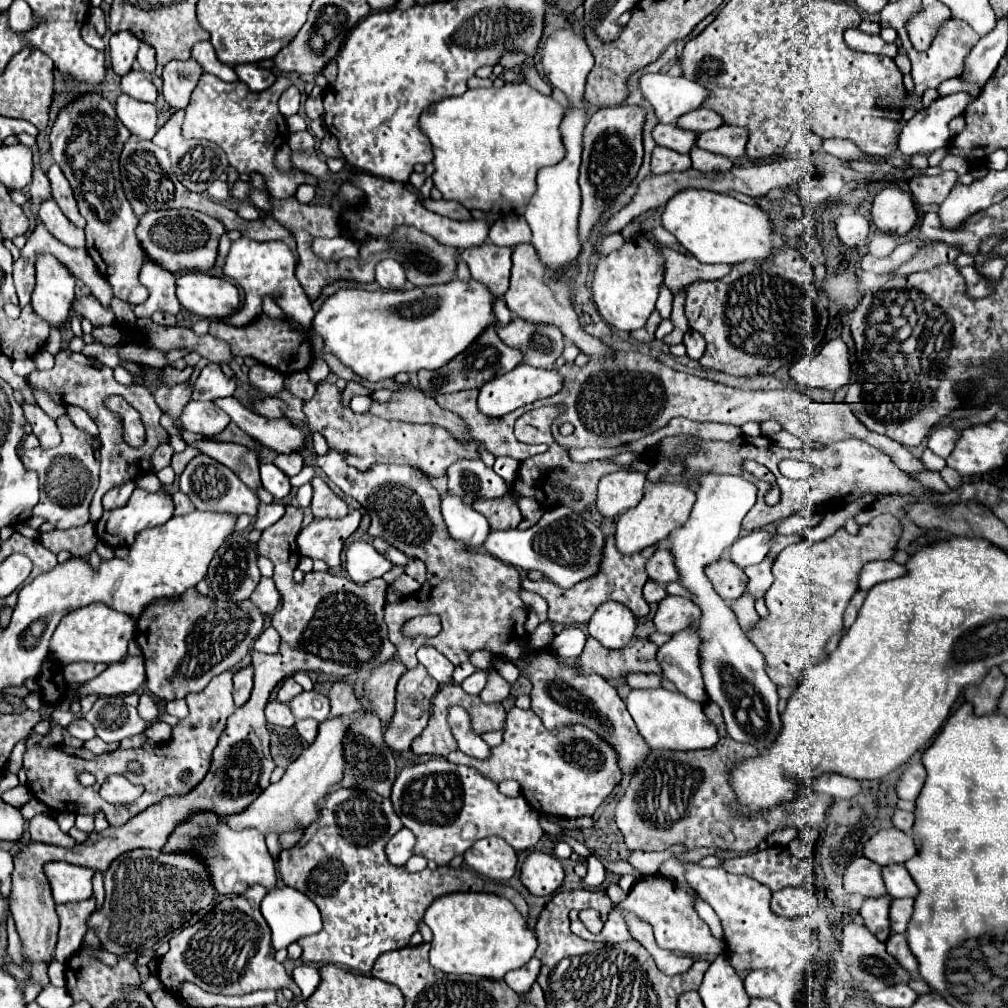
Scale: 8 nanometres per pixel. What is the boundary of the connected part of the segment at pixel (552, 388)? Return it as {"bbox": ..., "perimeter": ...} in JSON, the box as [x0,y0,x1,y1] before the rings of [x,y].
{"bbox":[479,363,559,417],"perimeter":[[[525,363],[517,365],[513,371],[509,371],[507,375],[501,375],[501,377],[495,377],[491,381],[487,381],[481,391],[479,391],[479,411],[485,413],[485,415],[491,415],[491,417],[503,417],[511,411],[515,411],[517,407],[523,407],[523,405],[529,405],[537,399],[543,399],[543,397],[551,397],[551,393],[559,391],[559,373],[555,369],[547,371],[547,369],[539,369],[539,367],[529,367]]]}

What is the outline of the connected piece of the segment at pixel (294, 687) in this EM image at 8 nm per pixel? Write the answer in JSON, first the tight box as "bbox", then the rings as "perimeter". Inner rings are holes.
{"bbox":[277,677,303,703],"perimeter":[[[287,677],[285,681],[283,681],[283,685],[279,687],[279,691],[277,691],[277,699],[279,701],[283,701],[283,703],[289,703],[295,695],[299,695],[303,689],[301,689],[301,685],[299,683],[295,683],[291,677]]]}

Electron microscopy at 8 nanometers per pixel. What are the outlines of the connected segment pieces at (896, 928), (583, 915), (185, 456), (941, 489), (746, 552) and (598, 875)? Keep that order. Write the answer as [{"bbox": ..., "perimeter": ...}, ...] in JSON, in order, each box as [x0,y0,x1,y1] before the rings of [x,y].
[{"bbox":[889,899,913,933],"perimeter":[[[893,899],[889,909],[891,933],[905,933],[911,913],[913,913],[913,899]]]},{"bbox":[579,909,604,933],"perimeter":[[[585,909],[579,913],[579,919],[583,921],[583,925],[591,931],[591,933],[599,933],[604,923],[600,919],[600,913],[594,909]]]},{"bbox":[171,445,199,475],"perimeter":[[[187,445],[185,451],[175,453],[173,459],[171,459],[171,467],[173,467],[173,471],[179,475],[179,473],[185,469],[185,465],[187,465],[195,455],[199,455],[199,449],[197,449],[197,447],[191,447],[191,445]]]},{"bbox":[913,471,951,493],"perimeter":[[[925,471],[925,473],[919,473],[919,475],[913,475],[921,485],[927,485],[929,489],[935,489],[937,493],[947,493],[951,491],[951,487],[941,479],[939,473],[935,471]]]},{"bbox":[731,529,775,567],"perimeter":[[[759,529],[753,531],[745,537],[739,537],[733,545],[731,545],[731,561],[735,561],[739,567],[749,567],[749,565],[757,565],[765,559],[765,555],[769,553],[771,545],[773,545],[775,533],[769,529]]]},{"bbox":[583,855,605,887],"perimeter":[[[597,855],[587,857],[587,867],[589,867],[589,871],[587,871],[585,879],[583,879],[585,885],[587,885],[587,887],[597,887],[597,885],[601,885],[601,881],[605,879],[605,867],[603,867],[601,859],[599,859]]]}]

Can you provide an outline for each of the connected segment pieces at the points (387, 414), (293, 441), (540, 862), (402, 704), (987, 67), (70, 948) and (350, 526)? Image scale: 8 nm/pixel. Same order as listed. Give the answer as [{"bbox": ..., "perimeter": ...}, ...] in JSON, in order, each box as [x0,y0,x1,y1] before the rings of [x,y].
[{"bbox":[371,389,468,443],"perimeter":[[[419,389],[393,393],[387,403],[371,403],[371,413],[381,419],[395,419],[405,423],[429,423],[447,429],[459,443],[468,441],[468,428],[465,421],[451,411],[441,409],[435,399],[423,395]]]},{"bbox":[213,397,305,453],"perimeter":[[[221,397],[215,399],[213,403],[219,409],[223,409],[239,429],[243,429],[247,435],[251,435],[265,447],[277,453],[293,453],[303,449],[303,441],[305,441],[303,433],[287,419],[265,419],[253,413],[251,409],[247,409],[235,397]]]},{"bbox":[521,853,565,895],"perimeter":[[[531,853],[521,867],[521,883],[533,895],[555,893],[565,879],[561,861],[547,853]]]},{"bbox":[383,665,439,751],"perimeter":[[[417,665],[411,671],[405,671],[397,683],[397,695],[395,695],[395,713],[385,723],[383,731],[383,743],[391,751],[409,751],[411,741],[421,735],[421,731],[427,727],[429,711],[431,711],[431,699],[439,691],[439,683],[431,679],[431,675],[423,669],[423,665]]]},{"bbox":[959,19,1007,89],"perimeter":[[[999,19],[997,27],[989,35],[981,37],[979,43],[965,57],[965,67],[959,79],[983,89],[985,83],[997,71],[999,61],[1005,55],[1005,49],[1007,49],[1007,19]]]},{"bbox":[55,897,95,963],"perimeter":[[[95,897],[77,901],[77,903],[69,903],[69,905],[57,905],[57,915],[59,915],[61,927],[59,927],[55,959],[59,963],[67,963],[79,951],[79,945],[87,931],[85,921],[87,921],[89,913],[93,913],[93,911],[95,911]]]},{"bbox":[297,511,361,569],"perimeter":[[[351,511],[343,519],[313,519],[297,535],[301,555],[321,559],[329,565],[329,569],[339,567],[343,543],[349,535],[357,531],[359,523],[361,523],[359,511]]]}]

